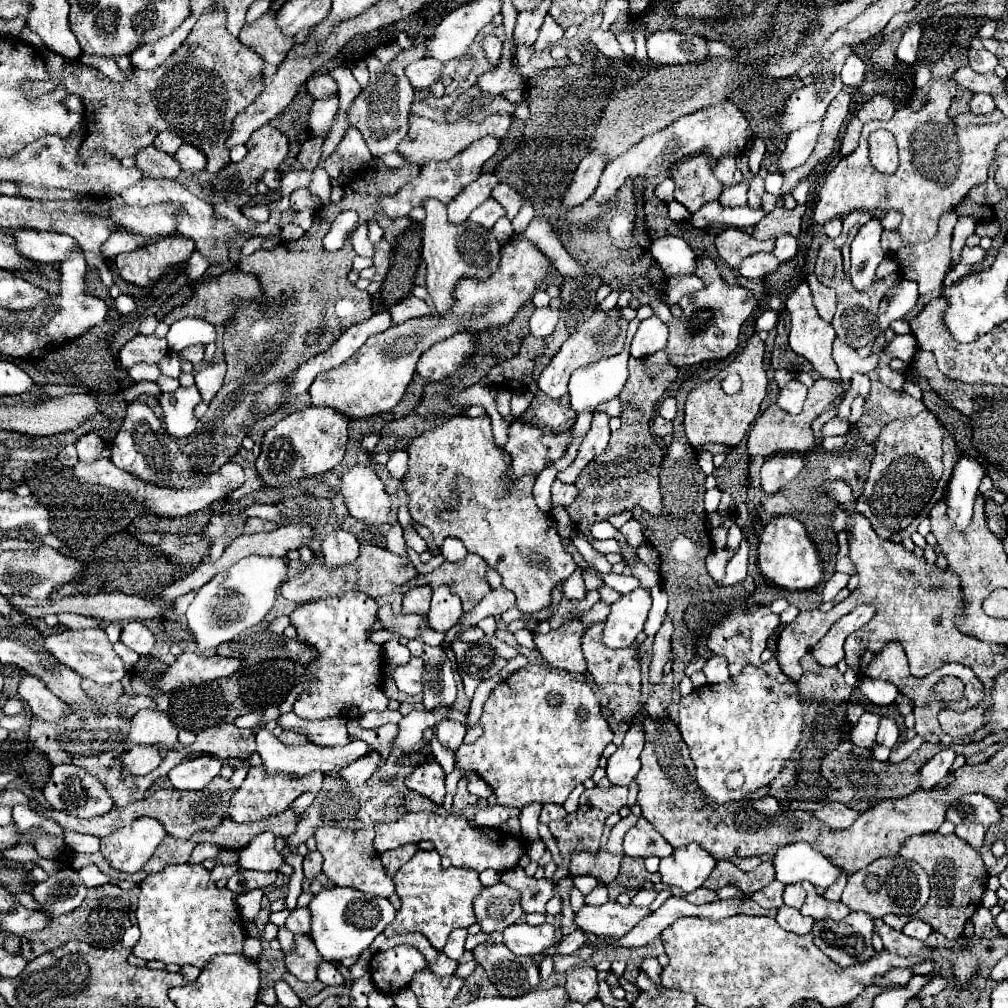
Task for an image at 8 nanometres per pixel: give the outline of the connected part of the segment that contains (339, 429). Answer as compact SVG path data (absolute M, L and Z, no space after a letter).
M309 407L279 421L265 433L261 455L257 457L257 471L265 485L283 487L297 479L335 469L345 455L347 425L347 417L329 407Z

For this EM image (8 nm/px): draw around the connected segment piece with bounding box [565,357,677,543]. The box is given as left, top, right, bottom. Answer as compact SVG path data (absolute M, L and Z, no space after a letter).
M629 359L629 379L619 395L623 405L621 415L621 427L611 433L611 441L607 449L597 455L577 477L577 497L575 501L565 507L569 513L573 525L577 531L581 531L589 543L593 543L591 525L599 521L607 521L607 517L617 515L621 511L631 510L635 505L649 511L651 515L661 515L661 495L637 495L639 487L659 487L659 471L663 465L663 449L657 443L657 439L649 431L649 423L655 417L655 405L663 397L663 393L669 389L671 381L675 381L677 369L665 367L659 375L649 375L643 359Z

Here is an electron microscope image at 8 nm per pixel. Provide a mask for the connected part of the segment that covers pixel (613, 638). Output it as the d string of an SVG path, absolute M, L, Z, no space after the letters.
M635 589L623 595L611 605L607 619L603 621L601 643L605 647L623 649L635 643L635 637L643 631L643 623L651 609L651 597L645 589Z

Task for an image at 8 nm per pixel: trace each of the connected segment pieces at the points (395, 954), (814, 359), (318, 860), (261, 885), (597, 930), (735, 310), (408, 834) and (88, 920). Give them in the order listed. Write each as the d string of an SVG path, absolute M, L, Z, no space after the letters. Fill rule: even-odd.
M397 945L387 951L379 951L371 959L371 979L381 993L393 995L407 987L413 973L427 967L425 957L411 945Z
M801 283L799 287L795 287L795 291L787 297L787 311L791 315L791 333L789 333L789 345L795 353L799 353L801 357L805 357L813 367L815 371L823 377L823 379L829 379L829 381L835 381L839 383L841 377L839 377L839 369L831 357L831 347L833 347L833 341L835 341L835 331L833 327L823 321L813 305L813 299L811 299L811 289L807 283Z
M313 851L313 853L305 855L305 859L303 859L305 877L309 879L309 877L315 877L317 873L321 873L321 865L323 865L323 857L321 857L319 851Z
M237 869L237 873L233 877L229 877L229 881L227 881L227 889L237 895L243 895L253 889L265 889L265 887L273 885L275 879L277 879L277 871L259 873L259 871Z
M609 901L601 907L585 905L585 907L581 907L581 911L575 913L573 919L575 919L577 929L581 929L585 933L621 937L631 927L635 927L639 923L639 919L643 919L645 915L649 915L647 907L635 907L635 905L623 907L619 903Z
M699 257L697 267L695 267L695 275L705 283L705 289L683 297L679 301L679 305L683 309L683 315L673 319L673 323L669 325L667 353L669 353L671 365L675 365L675 367L693 365L693 363L699 363L699 361L705 361L705 359L725 359L725 357L729 357L737 347L741 325L753 313L753 309L757 307L757 299L753 297L753 293L749 289L731 287L729 283L725 283L719 275L717 265L709 257ZM703 309L713 311L713 319L705 325L703 331L697 331L697 333L689 331L689 321L685 317L693 317L693 313L703 311Z
M419 811L419 813L405 813L401 819L393 823L377 823L375 825L375 851L383 853L407 843L421 843L431 841L435 845L435 851L441 857L449 857L453 867L465 867L473 869L477 873L485 869L495 869L499 873L505 873L519 865L519 859L525 855L525 845L513 837L511 833L503 833L501 829L491 827L473 827L469 825L467 817L461 813L451 815L437 815L431 811Z
M117 885L91 887L91 889L87 889L87 899L75 911L51 919L43 931L27 933L21 939L21 955L27 961L31 961L31 959L35 959L47 951L53 951L53 949L65 945L71 939L85 941L93 947L109 949L121 941L123 933L129 927L131 927L131 923L129 923L129 895L127 895L127 891L123 891Z

